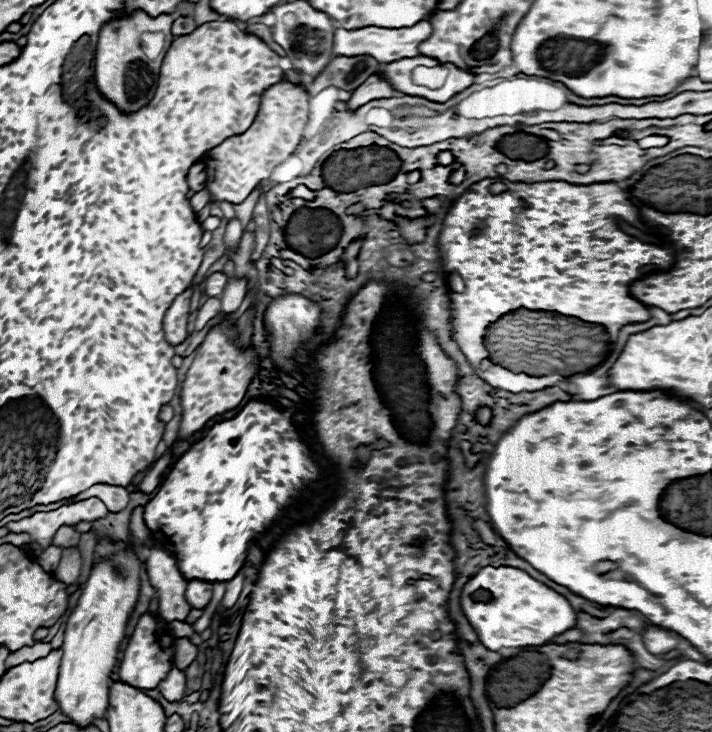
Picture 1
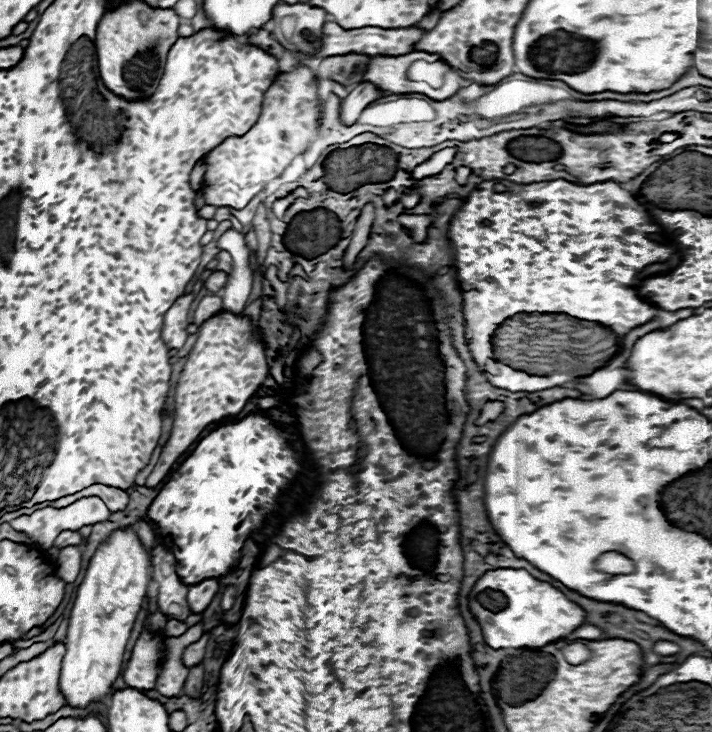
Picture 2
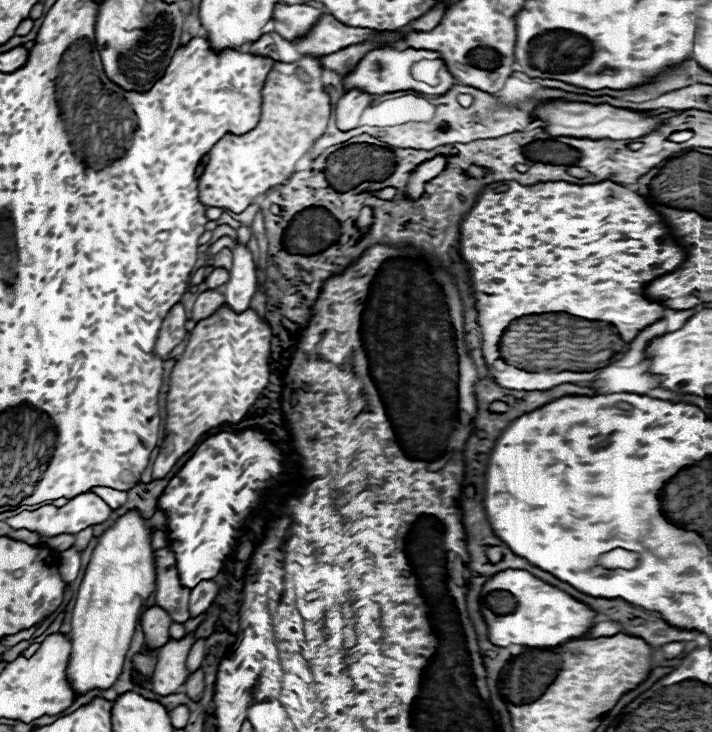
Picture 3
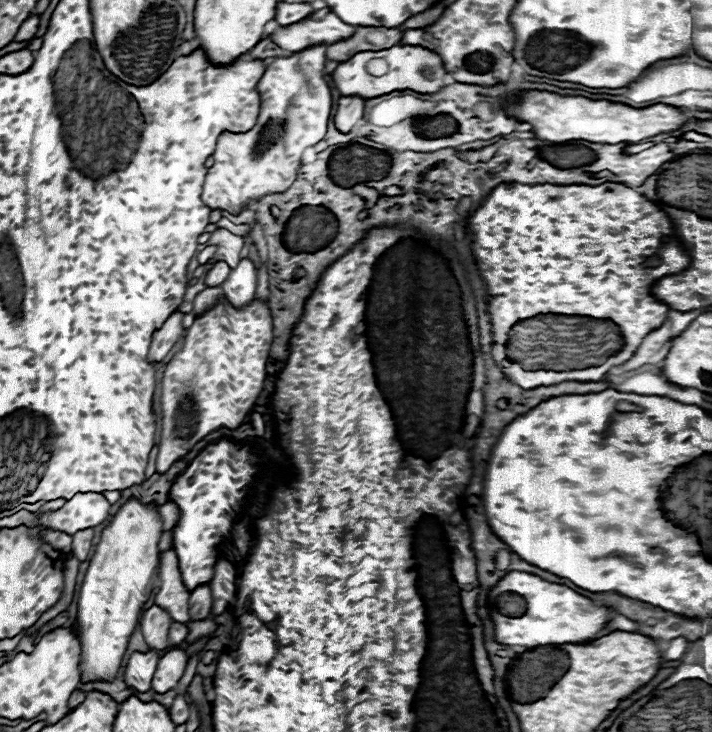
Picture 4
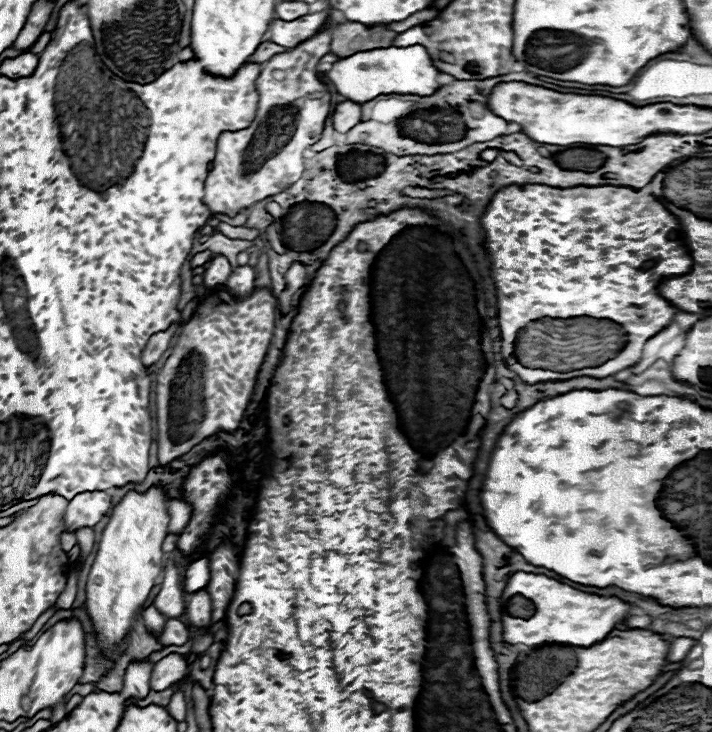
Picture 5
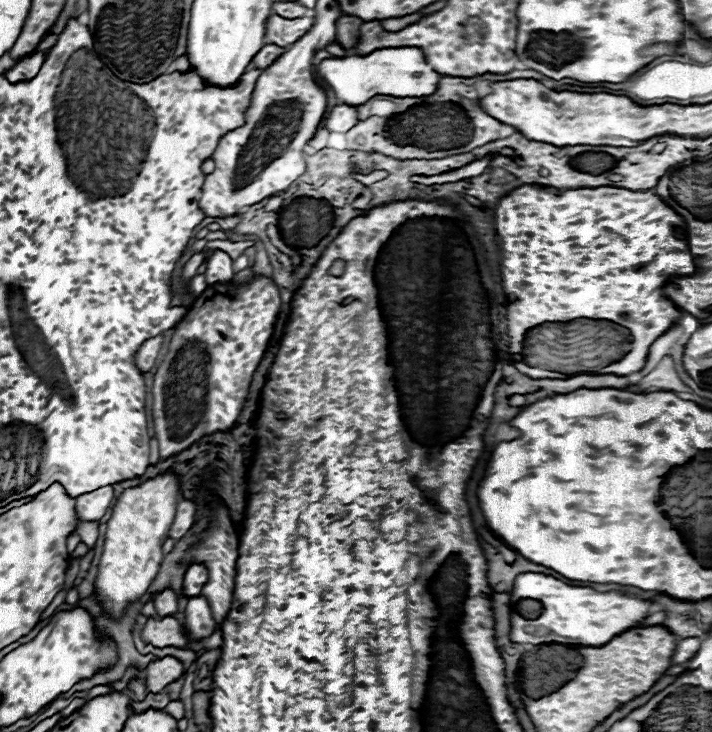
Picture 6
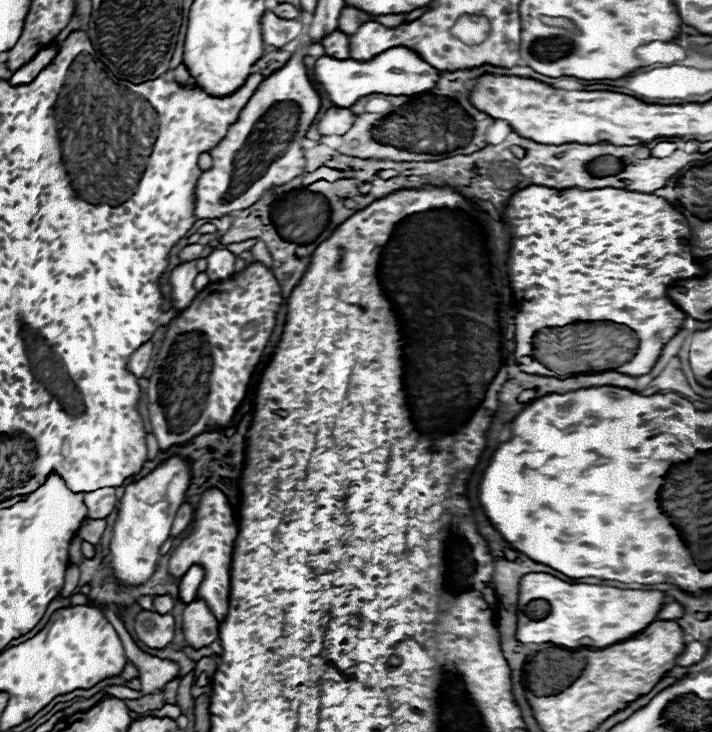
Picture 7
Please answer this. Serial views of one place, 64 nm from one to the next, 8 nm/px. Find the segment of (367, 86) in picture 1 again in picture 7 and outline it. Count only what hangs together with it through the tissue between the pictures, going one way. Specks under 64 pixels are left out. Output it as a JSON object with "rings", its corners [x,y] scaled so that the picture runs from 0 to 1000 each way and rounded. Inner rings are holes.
{"rings":[[[475,145],[461,148],[444,167],[447,180],[452,186],[466,186],[466,183],[480,186],[494,175],[494,169],[497,169],[497,156],[489,148],[475,148]]]}

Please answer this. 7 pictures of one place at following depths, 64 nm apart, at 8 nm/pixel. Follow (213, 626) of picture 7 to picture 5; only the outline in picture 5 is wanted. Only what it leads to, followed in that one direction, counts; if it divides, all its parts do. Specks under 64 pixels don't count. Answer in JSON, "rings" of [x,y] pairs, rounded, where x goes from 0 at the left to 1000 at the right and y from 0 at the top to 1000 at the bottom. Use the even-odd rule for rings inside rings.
{"rings":[[[289,806],[272,809],[264,814],[264,831],[261,831],[264,852],[275,858],[292,858],[295,855],[295,814]]]}

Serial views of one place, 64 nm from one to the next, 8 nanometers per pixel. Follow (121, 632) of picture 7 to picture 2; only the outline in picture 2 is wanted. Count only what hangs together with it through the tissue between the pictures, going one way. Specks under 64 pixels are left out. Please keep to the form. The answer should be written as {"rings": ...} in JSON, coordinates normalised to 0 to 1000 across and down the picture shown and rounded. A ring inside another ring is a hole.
{"rings":[[[275,852],[275,855],[264,858],[264,863],[256,866],[253,872],[233,874],[233,896],[228,904],[228,918],[222,923],[222,934],[216,940],[219,945],[225,945],[228,951],[236,951],[236,954],[256,948],[256,937],[264,923],[264,913],[256,904],[256,891],[261,883],[272,880],[281,869],[284,869],[284,852]]]}

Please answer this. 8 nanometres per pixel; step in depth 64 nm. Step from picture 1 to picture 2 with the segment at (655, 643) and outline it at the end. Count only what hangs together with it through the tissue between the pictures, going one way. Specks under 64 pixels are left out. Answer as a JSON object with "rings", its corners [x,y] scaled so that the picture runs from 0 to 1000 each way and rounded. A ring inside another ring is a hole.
{"rings":[[[930,874],[930,877],[924,877],[924,880],[919,883],[919,891],[927,893],[927,896],[944,896],[944,893],[952,893],[952,891],[955,891],[955,883],[952,883],[949,877],[935,877],[935,874]]]}

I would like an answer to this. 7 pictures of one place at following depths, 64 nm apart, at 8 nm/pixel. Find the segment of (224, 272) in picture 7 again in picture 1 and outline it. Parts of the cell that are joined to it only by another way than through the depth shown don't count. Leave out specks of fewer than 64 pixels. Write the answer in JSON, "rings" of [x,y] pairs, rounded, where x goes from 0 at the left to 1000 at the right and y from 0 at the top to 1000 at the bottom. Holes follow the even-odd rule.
{"rings":[[[301,372],[301,374],[292,377],[289,391],[287,391],[287,399],[289,399],[295,407],[309,404],[312,396],[315,396],[315,391],[317,391],[317,385],[320,385],[320,377],[317,377],[317,374],[312,374],[312,372]]]}

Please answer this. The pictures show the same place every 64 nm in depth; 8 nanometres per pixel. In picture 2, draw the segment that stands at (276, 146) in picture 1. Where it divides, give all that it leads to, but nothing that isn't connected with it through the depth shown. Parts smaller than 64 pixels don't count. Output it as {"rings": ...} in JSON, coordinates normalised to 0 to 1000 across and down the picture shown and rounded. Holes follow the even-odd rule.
{"rings":[[[419,87],[413,96],[393,98],[385,107],[385,115],[379,115],[379,120],[371,126],[368,156],[362,167],[343,186],[320,186],[312,197],[306,197],[306,202],[295,205],[287,213],[289,238],[281,257],[287,276],[295,281],[320,281],[340,287],[362,262],[374,257],[376,249],[393,240],[407,227],[407,221],[433,202],[444,180],[447,180],[447,109],[438,104],[438,96],[430,87]]]}

